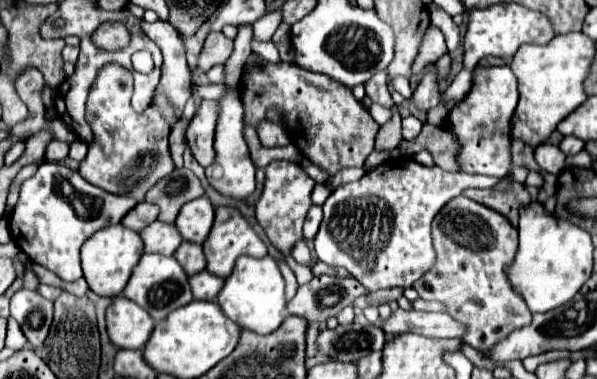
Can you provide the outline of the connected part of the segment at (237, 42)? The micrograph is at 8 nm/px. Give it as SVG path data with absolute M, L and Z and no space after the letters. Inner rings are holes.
M238 25L238 35L234 39L234 53L226 61L226 85L228 87L236 87L240 81L242 67L252 53L250 41L252 41L252 25Z

